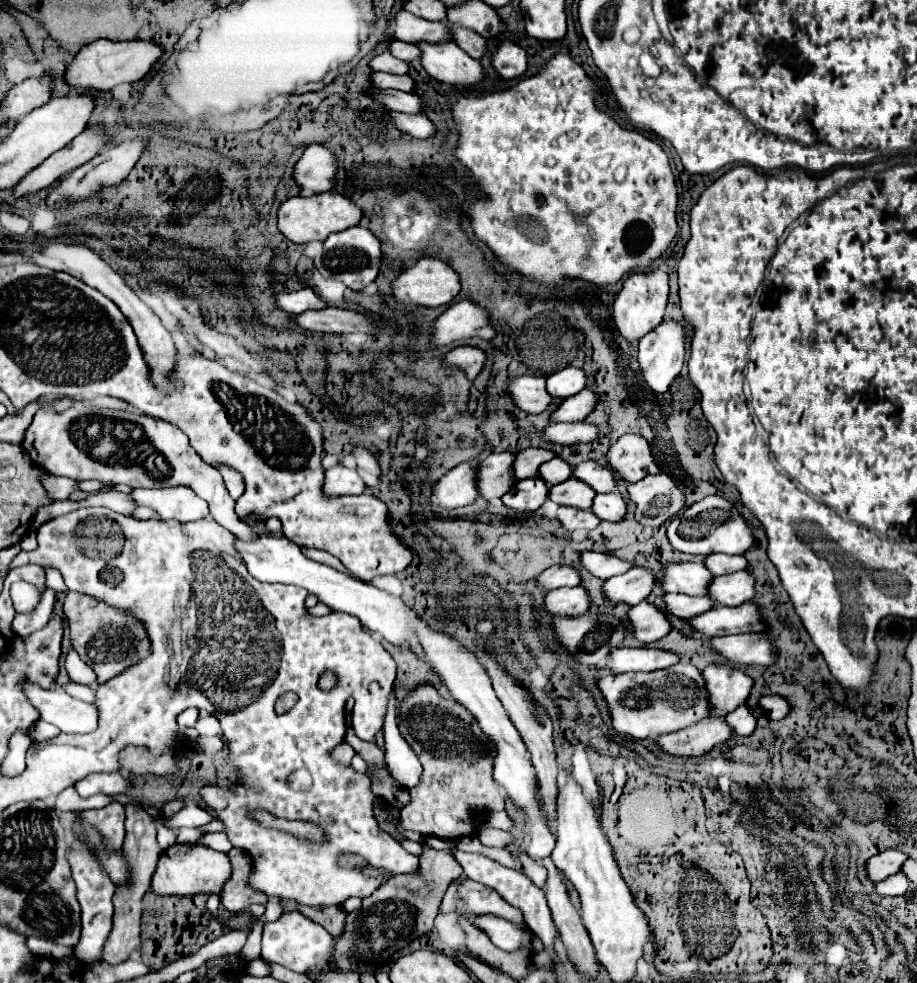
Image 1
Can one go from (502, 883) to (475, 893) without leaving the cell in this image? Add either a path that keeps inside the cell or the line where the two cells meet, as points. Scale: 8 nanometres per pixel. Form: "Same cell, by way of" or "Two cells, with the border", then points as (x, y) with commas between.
Two cells, with the border (467, 879), (484, 884), (489, 889), (495, 890), (510, 906), (520, 910), (521, 915), (524, 917), (524, 923)

